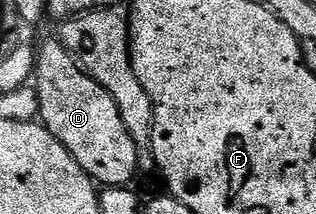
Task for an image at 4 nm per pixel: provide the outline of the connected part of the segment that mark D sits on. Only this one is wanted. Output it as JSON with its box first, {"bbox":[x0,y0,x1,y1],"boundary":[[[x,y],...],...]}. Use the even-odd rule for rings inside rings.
{"bbox":[35,38,139,187],"boundary":[[[57,38],[37,46],[35,83],[41,124],[78,161],[93,182],[102,187],[131,184],[139,170],[139,155],[114,99],[84,72]]]}

